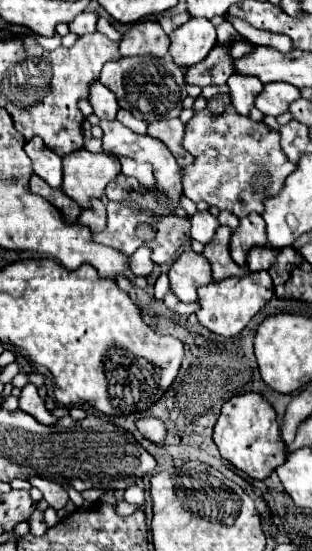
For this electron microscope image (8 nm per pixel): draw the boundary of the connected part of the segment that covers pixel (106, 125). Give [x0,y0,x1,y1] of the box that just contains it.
[100,121,182,201]

